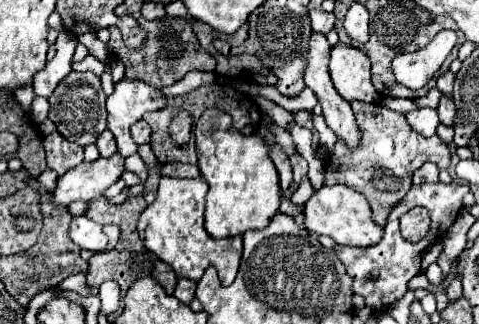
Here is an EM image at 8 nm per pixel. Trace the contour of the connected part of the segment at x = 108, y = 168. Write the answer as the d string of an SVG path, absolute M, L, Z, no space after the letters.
M119 153L111 155L109 159L99 157L93 163L83 161L81 165L71 167L63 177L59 177L53 197L63 207L77 199L97 199L109 185L113 185L121 177L123 171L125 161Z

